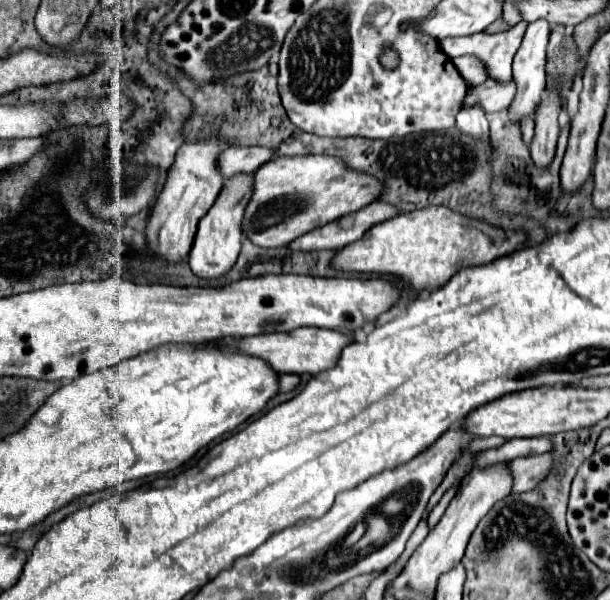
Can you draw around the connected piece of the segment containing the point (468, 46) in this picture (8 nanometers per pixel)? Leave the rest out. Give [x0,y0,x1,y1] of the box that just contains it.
[441,22,527,82]

